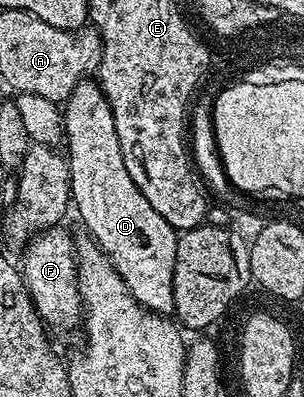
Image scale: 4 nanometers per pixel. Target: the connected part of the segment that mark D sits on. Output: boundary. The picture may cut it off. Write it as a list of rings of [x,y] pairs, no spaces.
[[[84,77],[81,79],[72,89],[70,96],[66,98],[64,104],[64,147],[68,152],[68,162],[70,164],[70,197],[72,207],[75,212],[78,210],[78,215],[82,218],[83,225],[86,226],[85,234],[93,239],[98,244],[99,249],[110,258],[112,265],[116,269],[116,273],[120,273],[124,285],[128,285],[132,297],[136,297],[136,301],[140,301],[140,305],[144,305],[150,311],[156,311],[160,315],[169,316],[174,310],[173,266],[176,265],[176,249],[179,232],[175,231],[172,225],[168,225],[168,221],[164,221],[164,217],[160,217],[160,213],[156,213],[156,209],[152,209],[152,205],[148,205],[144,193],[140,193],[140,189],[136,189],[136,181],[132,181],[132,177],[128,177],[128,165],[124,165],[124,153],[120,153],[120,137],[116,137],[116,123],[112,121],[112,109],[108,105],[106,95],[102,91],[102,86],[93,78]]]

